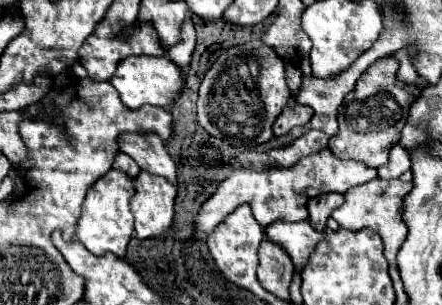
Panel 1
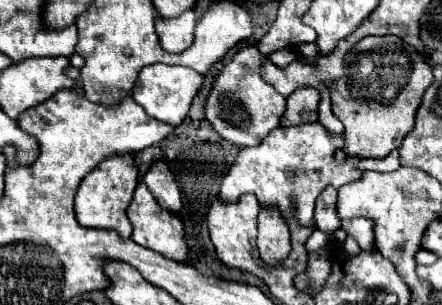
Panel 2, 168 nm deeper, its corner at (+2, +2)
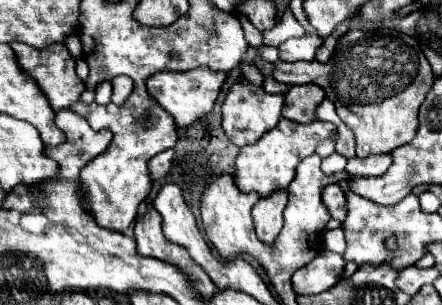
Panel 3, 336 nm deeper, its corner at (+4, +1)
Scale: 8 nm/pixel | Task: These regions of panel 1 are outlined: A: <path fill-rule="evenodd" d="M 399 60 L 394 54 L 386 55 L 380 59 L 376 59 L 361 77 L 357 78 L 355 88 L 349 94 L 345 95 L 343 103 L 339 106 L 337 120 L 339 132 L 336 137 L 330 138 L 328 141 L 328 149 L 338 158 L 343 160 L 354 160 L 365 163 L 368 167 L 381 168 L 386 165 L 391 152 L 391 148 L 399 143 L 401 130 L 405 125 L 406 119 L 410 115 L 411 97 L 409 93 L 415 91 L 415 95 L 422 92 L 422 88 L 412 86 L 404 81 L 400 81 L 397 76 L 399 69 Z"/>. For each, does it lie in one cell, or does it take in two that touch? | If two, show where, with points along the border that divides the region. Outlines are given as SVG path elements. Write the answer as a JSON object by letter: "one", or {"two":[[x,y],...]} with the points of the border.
{"A":"one"}

